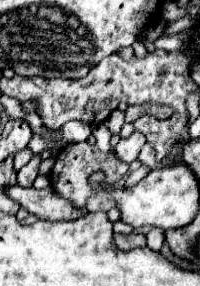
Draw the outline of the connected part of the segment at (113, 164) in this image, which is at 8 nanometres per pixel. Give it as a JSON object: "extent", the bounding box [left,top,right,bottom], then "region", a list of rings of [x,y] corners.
{"extent":[50,142,130,208],"region":[[[76,142],[76,144],[64,146],[60,150],[60,154],[56,156],[56,164],[54,164],[52,172],[50,172],[50,182],[52,182],[54,190],[62,198],[70,200],[76,208],[84,208],[86,206],[86,200],[92,196],[92,188],[88,186],[88,176],[92,172],[96,172],[96,170],[104,170],[108,184],[114,186],[116,182],[120,182],[128,174],[130,166],[126,162],[118,160],[114,152],[100,152],[96,146],[92,146],[88,142]]]}

